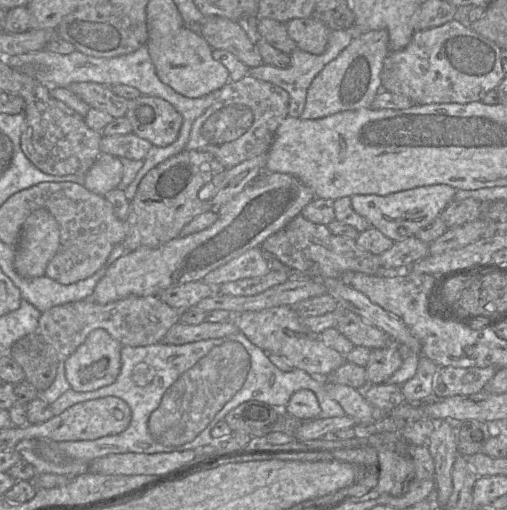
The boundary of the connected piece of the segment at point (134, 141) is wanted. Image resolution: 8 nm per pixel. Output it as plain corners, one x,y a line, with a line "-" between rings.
133,133
105,136
100,141
101,153
108,153
117,158
144,160
152,144

